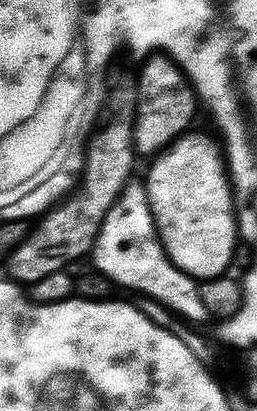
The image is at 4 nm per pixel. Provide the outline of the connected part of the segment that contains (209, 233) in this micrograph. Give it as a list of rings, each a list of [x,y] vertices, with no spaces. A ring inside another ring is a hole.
[[[195,133],[184,134],[158,155],[145,175],[145,183],[155,233],[169,261],[183,274],[204,284],[228,273],[240,237],[224,151],[215,147],[213,139]]]

